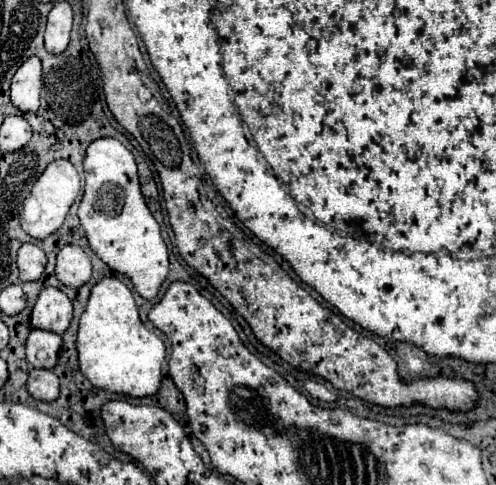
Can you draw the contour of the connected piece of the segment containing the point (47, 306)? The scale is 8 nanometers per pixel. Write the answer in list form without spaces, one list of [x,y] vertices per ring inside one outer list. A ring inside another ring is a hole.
[[[52,286],[42,288],[30,316],[32,328],[50,330],[56,334],[64,334],[68,330],[68,324],[72,322],[72,302],[70,298]]]

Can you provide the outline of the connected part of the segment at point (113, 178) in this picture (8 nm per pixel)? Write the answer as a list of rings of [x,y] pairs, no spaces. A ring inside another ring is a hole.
[[[116,138],[94,140],[84,160],[84,196],[78,206],[78,218],[86,230],[92,252],[112,270],[126,274],[136,292],[152,300],[168,276],[168,250],[160,236],[160,226],[148,210],[140,192],[138,170],[132,152]]]

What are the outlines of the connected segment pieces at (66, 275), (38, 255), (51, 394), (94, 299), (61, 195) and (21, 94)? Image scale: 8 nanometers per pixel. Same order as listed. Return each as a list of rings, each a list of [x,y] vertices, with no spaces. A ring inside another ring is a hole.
[[[64,246],[56,258],[56,278],[70,288],[80,288],[92,276],[92,262],[80,246]]]
[[[22,244],[18,250],[18,268],[22,282],[34,282],[46,268],[46,254],[34,244]]]
[[[30,370],[28,376],[28,392],[36,400],[52,402],[60,396],[60,382],[52,370]]]
[[[104,278],[92,288],[90,300],[80,318],[76,346],[80,372],[96,388],[134,398],[154,396],[160,390],[166,346],[142,324],[130,288],[118,278]]]
[[[54,160],[52,164],[48,164],[44,174],[36,180],[32,192],[24,200],[22,216],[20,216],[22,230],[26,234],[30,234],[32,238],[38,238],[38,240],[54,234],[64,224],[64,218],[66,218],[70,206],[74,204],[78,192],[80,192],[80,176],[78,176],[78,172],[76,172],[72,162]]]
[[[36,56],[28,58],[12,78],[10,96],[20,112],[36,112],[42,92],[42,64]]]

